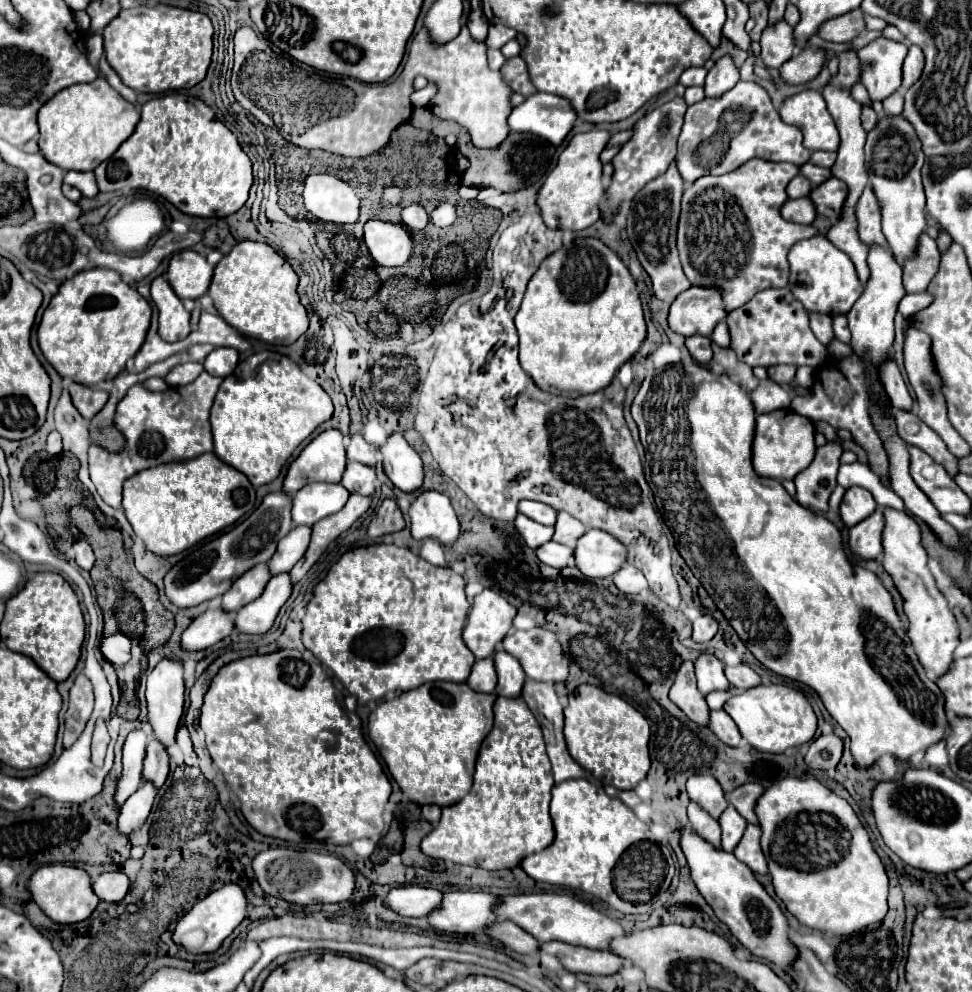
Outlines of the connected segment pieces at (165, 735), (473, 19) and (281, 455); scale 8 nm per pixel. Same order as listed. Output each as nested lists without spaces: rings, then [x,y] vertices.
[[[162,658],[146,682],[148,718],[156,738],[168,748],[176,740],[184,706],[184,662]]]
[[[470,14],[468,16],[468,30],[472,34],[472,38],[480,38],[480,40],[486,40],[486,34],[488,34],[488,20],[484,18],[484,14]]]
[[[264,350],[258,354],[248,356],[244,362],[238,364],[234,374],[226,376],[220,384],[220,390],[214,398],[210,408],[210,426],[214,438],[214,452],[220,460],[234,466],[254,486],[262,486],[278,478],[282,466],[292,456],[294,448],[298,448],[322,422],[326,422],[334,412],[330,396],[312,382],[288,356]]]

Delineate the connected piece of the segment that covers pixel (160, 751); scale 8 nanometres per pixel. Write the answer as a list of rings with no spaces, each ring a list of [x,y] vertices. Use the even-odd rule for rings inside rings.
[[[156,738],[150,740],[148,750],[146,750],[146,760],[144,760],[144,780],[154,782],[156,788],[160,788],[168,776],[170,770],[170,756],[164,750],[164,746],[160,746],[160,742],[156,742]]]

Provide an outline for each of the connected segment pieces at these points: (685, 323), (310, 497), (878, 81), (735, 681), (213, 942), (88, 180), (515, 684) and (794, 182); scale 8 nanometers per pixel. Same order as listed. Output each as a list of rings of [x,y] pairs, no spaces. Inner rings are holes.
[[[698,288],[682,292],[670,306],[670,330],[682,336],[710,336],[716,324],[726,316],[722,296],[716,288]]]
[[[310,482],[294,496],[292,520],[296,526],[314,526],[318,520],[342,510],[348,496],[350,494],[342,484]]]
[[[878,38],[866,48],[858,50],[864,64],[862,84],[866,86],[870,100],[884,100],[894,94],[902,84],[902,62],[908,46],[888,38]]]
[[[740,664],[740,666],[734,666],[734,668],[726,666],[724,672],[726,672],[726,678],[730,680],[730,684],[736,686],[736,688],[748,690],[748,688],[754,688],[754,686],[760,684],[760,676],[748,664]]]
[[[232,882],[224,884],[220,890],[214,890],[200,902],[196,902],[192,906],[192,910],[180,918],[172,938],[176,944],[184,946],[186,950],[190,950],[194,954],[214,952],[220,948],[224,938],[228,938],[232,934],[232,930],[246,918],[246,906],[248,906],[246,894],[238,884],[232,884]]]
[[[66,172],[64,182],[78,188],[86,198],[94,198],[98,194],[94,172]]]
[[[504,650],[494,654],[494,666],[498,674],[498,686],[496,694],[506,698],[516,698],[522,692],[522,686],[526,682],[524,670],[520,670],[520,662],[512,658],[510,654],[504,654]]]
[[[798,174],[796,178],[790,180],[788,184],[788,196],[790,198],[802,198],[802,196],[808,196],[812,190],[812,184],[808,182],[808,178],[804,178],[802,174]]]

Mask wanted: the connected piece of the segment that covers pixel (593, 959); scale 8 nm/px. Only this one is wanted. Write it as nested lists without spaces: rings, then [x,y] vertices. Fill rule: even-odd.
[[[546,942],[542,944],[542,952],[558,956],[564,968],[570,972],[612,976],[620,972],[624,964],[624,958],[612,954],[610,950],[588,950],[584,946],[572,946],[564,942]]]

